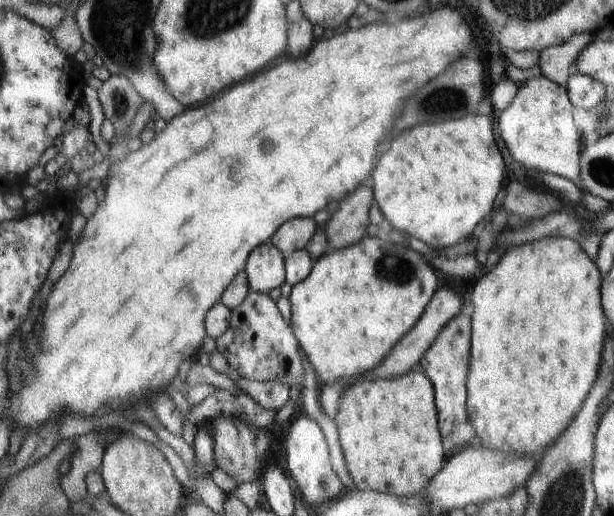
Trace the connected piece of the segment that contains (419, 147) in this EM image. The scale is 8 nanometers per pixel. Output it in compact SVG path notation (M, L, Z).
M470 114L465 115L464 118L449 119L446 122L434 125L420 125L420 127L414 127L414 129L404 131L404 133L392 143L392 149L382 155L382 159L380 159L377 169L374 171L374 177L375 200L380 204L386 217L393 223L393 227L400 230L407 237L414 236L416 239L423 241L426 245L436 250L443 247L450 247L450 245L454 245L454 243L471 240L476 225L478 225L488 213L490 213L492 207L494 207L496 195L498 195L498 191L502 185L502 179L504 179L504 161L502 160L498 146L496 146L494 135L492 134L492 117L483 114Z

